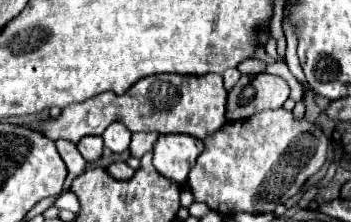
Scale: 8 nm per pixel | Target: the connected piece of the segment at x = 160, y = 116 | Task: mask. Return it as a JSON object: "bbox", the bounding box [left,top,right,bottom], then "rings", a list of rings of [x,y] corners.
{"bbox":[31,73,227,143],"rings":[[[215,73],[207,75],[149,75],[139,79],[127,93],[103,93],[95,95],[83,103],[67,105],[59,119],[47,119],[31,125],[31,129],[57,139],[67,139],[77,143],[85,135],[101,135],[113,121],[121,121],[129,131],[157,131],[157,133],[187,133],[197,139],[209,137],[215,129],[225,125],[225,101],[227,93],[223,89],[223,77]]]}

